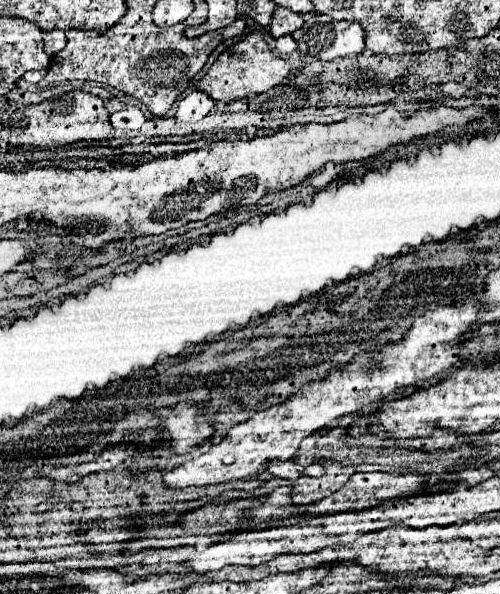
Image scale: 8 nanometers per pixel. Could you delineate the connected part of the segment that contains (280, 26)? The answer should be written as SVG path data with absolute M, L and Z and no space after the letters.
M277 6L275 12L273 12L271 26L269 26L269 34L273 38L281 38L281 36L293 34L301 26L303 26L303 18L299 14L295 14L293 10L287 10L283 6Z

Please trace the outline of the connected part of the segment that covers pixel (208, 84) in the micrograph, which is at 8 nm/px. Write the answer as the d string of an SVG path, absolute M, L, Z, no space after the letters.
M251 32L245 40L233 44L217 58L209 72L197 82L197 88L217 102L235 102L251 94L263 94L269 88L281 84L287 78L289 68L291 68L289 60L277 58L271 52L269 44L263 40L261 32Z

